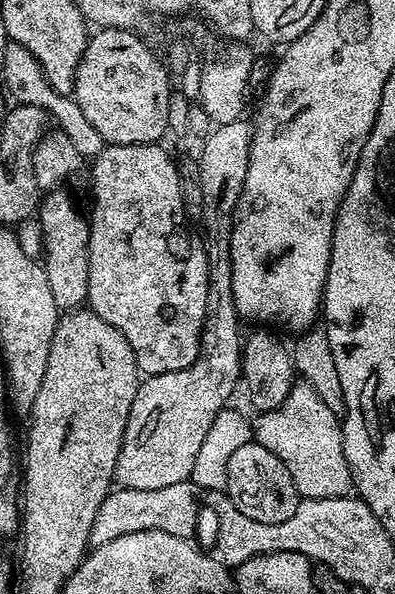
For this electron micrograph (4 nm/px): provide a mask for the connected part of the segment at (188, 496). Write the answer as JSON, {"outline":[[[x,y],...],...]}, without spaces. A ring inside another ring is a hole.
{"outline":[[[194,482],[165,486],[161,490],[129,490],[123,488],[122,490],[108,491],[107,497],[103,500],[103,505],[99,508],[95,523],[91,525],[90,543],[98,546],[109,542],[113,538],[117,538],[124,529],[140,532],[146,528],[162,528],[174,536],[190,537],[192,535],[190,532],[195,528],[195,515],[199,512],[199,496],[201,496],[201,490]],[[122,512],[123,524],[119,521],[119,515]],[[182,512],[183,520],[179,520],[179,515]]]}

